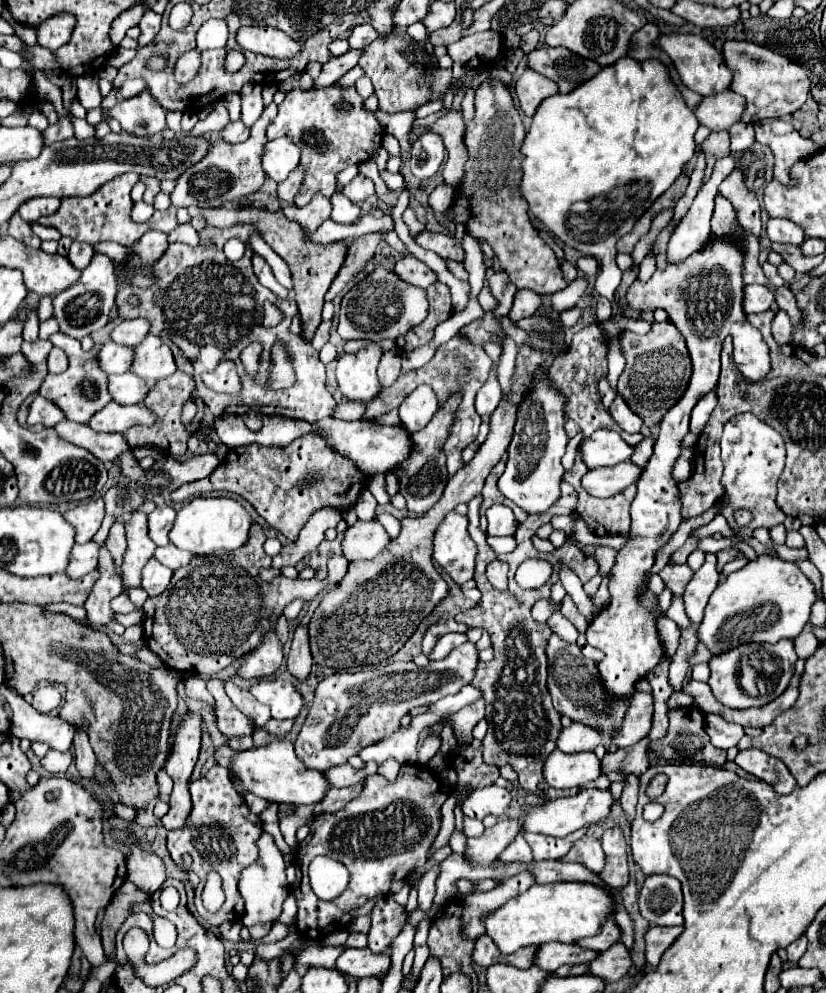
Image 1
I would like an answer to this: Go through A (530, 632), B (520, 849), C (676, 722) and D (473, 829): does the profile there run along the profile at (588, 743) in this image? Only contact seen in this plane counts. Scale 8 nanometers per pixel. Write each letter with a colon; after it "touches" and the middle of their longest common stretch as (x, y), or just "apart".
A: touches (558, 738)
B: apart
C: apart
D: apart

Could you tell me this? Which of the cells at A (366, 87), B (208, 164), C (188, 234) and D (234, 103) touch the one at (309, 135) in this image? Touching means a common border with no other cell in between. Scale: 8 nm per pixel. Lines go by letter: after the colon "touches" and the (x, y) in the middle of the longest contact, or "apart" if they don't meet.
A: touches (357, 92)
B: touches (269, 123)
C: apart
D: apart

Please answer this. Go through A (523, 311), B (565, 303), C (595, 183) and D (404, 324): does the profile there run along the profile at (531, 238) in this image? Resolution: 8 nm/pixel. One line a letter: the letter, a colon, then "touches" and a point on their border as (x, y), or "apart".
A: touches (532, 291)
B: touches (559, 289)
C: touches (521, 177)
D: apart

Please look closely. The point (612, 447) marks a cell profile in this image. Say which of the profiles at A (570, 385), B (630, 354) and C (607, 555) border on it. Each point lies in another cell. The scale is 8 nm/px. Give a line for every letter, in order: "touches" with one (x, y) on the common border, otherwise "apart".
A: touches (599, 429)
B: apart
C: apart

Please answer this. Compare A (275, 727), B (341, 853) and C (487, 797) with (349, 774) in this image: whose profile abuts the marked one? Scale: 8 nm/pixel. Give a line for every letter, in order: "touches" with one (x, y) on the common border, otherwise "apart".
A: apart
B: touches (369, 775)
C: apart

